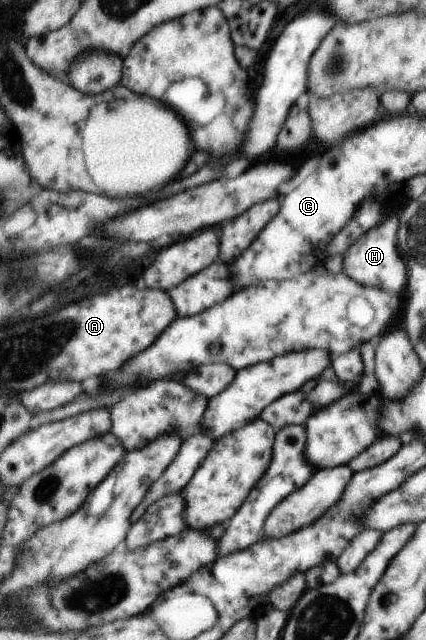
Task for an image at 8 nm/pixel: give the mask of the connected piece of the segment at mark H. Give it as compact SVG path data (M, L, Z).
M398 218L384 220L371 228L358 242L355 242L345 253L342 270L361 285L379 288L398 296L408 288L410 272L402 254L398 254L398 236L400 222Z

